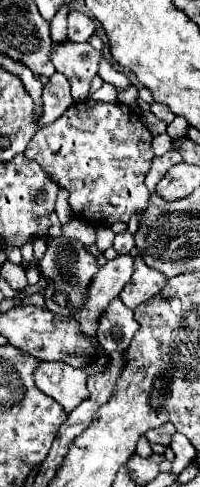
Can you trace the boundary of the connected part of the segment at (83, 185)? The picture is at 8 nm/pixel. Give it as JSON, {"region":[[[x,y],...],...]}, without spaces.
{"region":[[[81,101],[79,105],[77,105],[77,103],[71,105],[57,121],[53,121],[53,123],[45,125],[43,129],[39,129],[37,135],[29,141],[29,147],[25,149],[25,155],[27,155],[29,159],[37,161],[37,163],[41,165],[41,169],[43,169],[59,187],[63,187],[65,191],[69,191],[69,207],[71,207],[71,211],[73,211],[73,215],[75,215],[77,219],[81,219],[81,221],[85,221],[85,223],[91,223],[91,225],[113,225],[113,223],[117,223],[117,221],[127,223],[127,221],[131,219],[131,215],[143,213],[145,207],[149,205],[151,193],[149,193],[149,189],[147,189],[147,185],[145,185],[145,175],[147,175],[147,171],[149,171],[149,167],[151,167],[153,157],[155,157],[153,147],[151,147],[151,141],[153,141],[153,133],[139,121],[139,115],[137,115],[131,107],[127,107],[125,103],[103,103],[103,101],[95,101],[93,105],[89,105],[87,101]]]}

